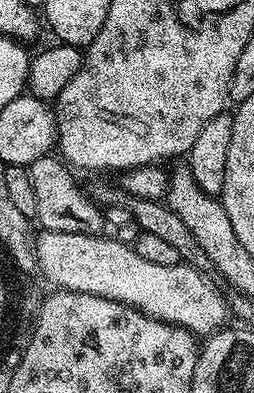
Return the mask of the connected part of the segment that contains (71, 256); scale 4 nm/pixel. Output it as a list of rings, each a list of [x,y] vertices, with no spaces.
[[[45,231],[40,238],[41,274],[57,289],[122,302],[157,322],[183,326],[195,336],[209,336],[227,325],[226,298],[214,287],[213,277],[205,278],[201,269],[185,264],[152,264],[139,256],[133,245],[126,243],[125,246],[106,237],[102,234]]]

